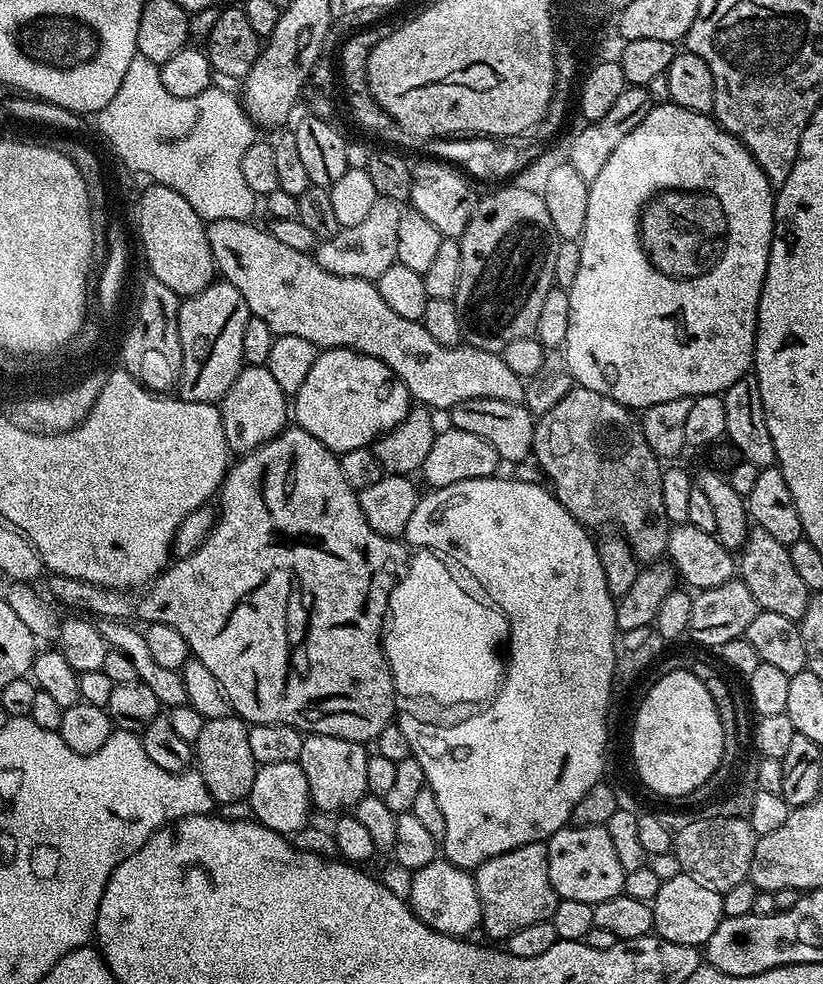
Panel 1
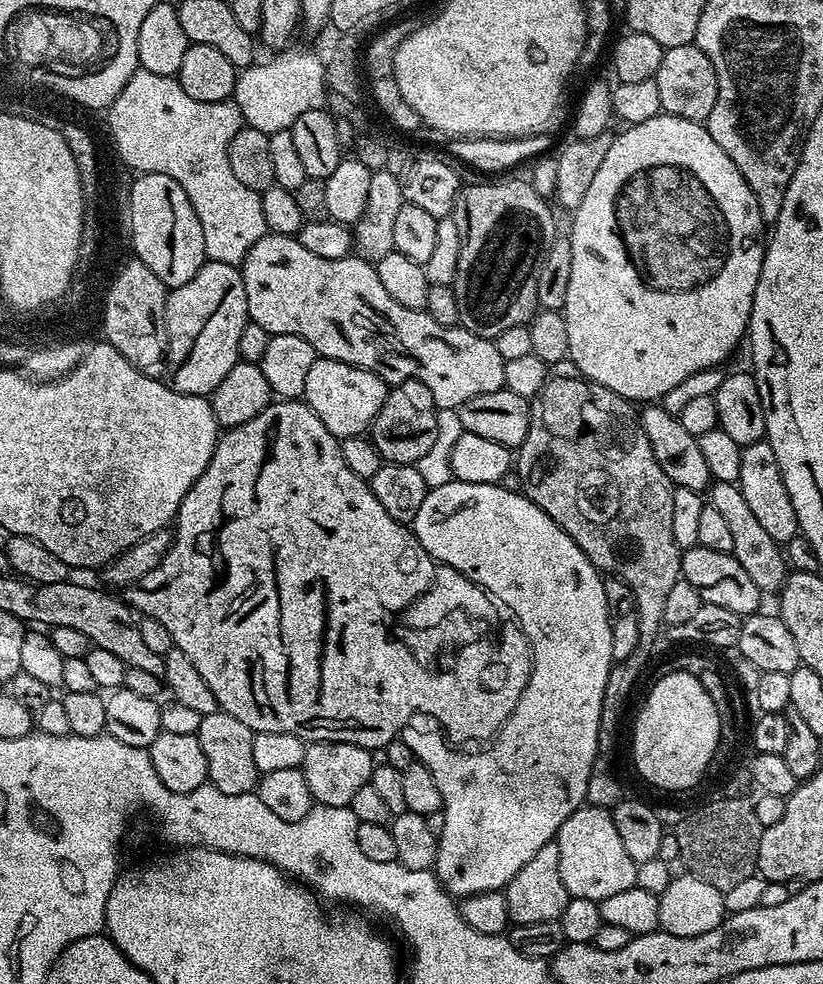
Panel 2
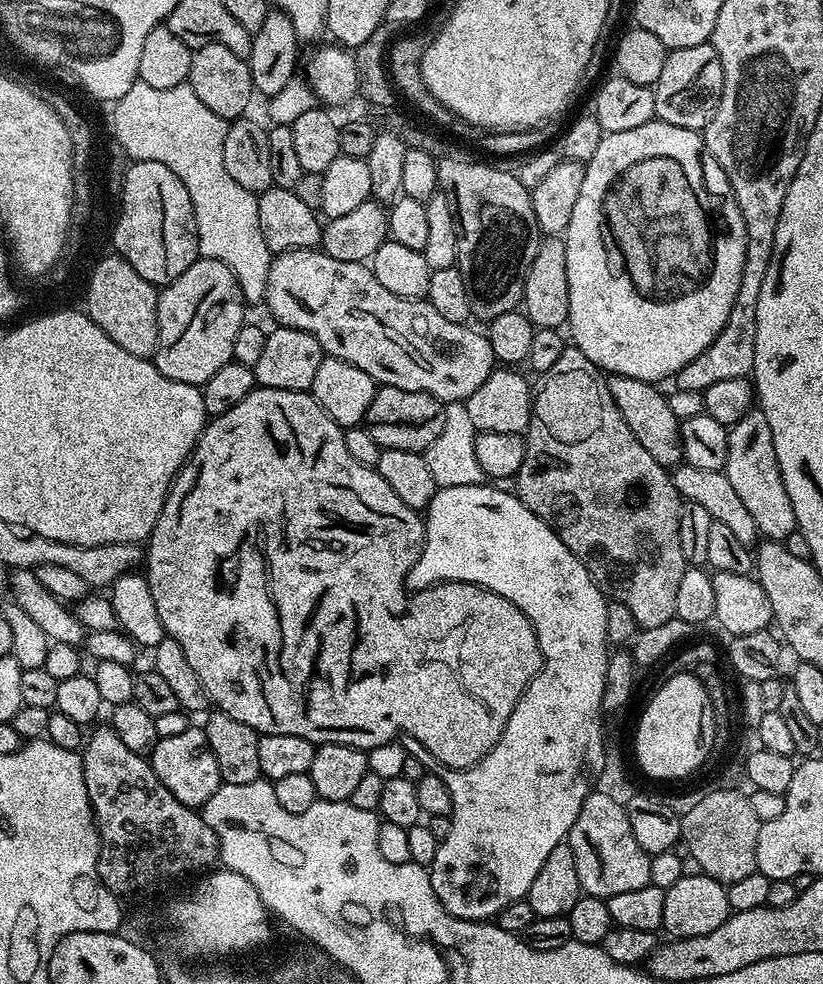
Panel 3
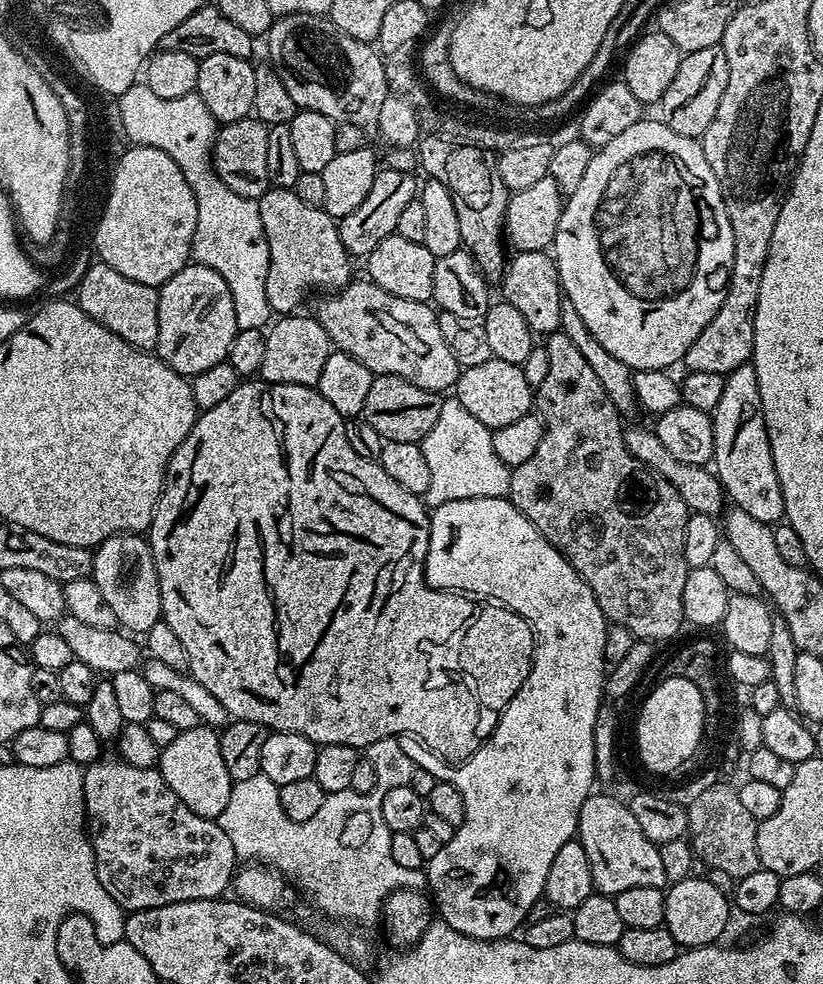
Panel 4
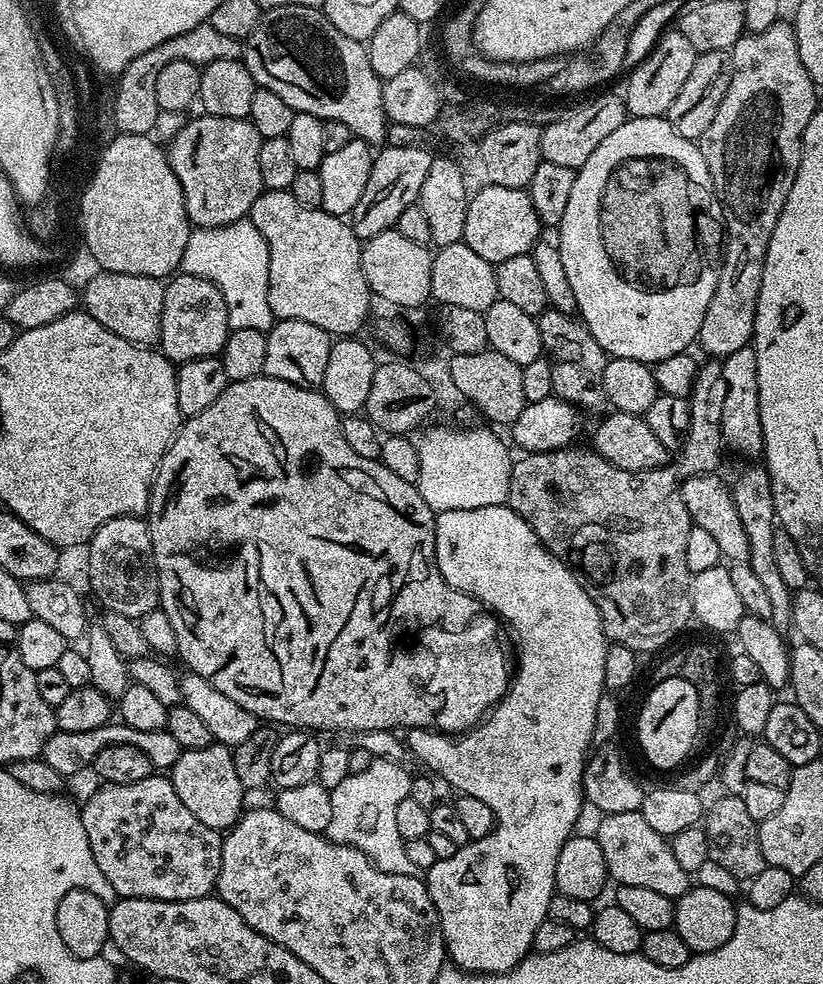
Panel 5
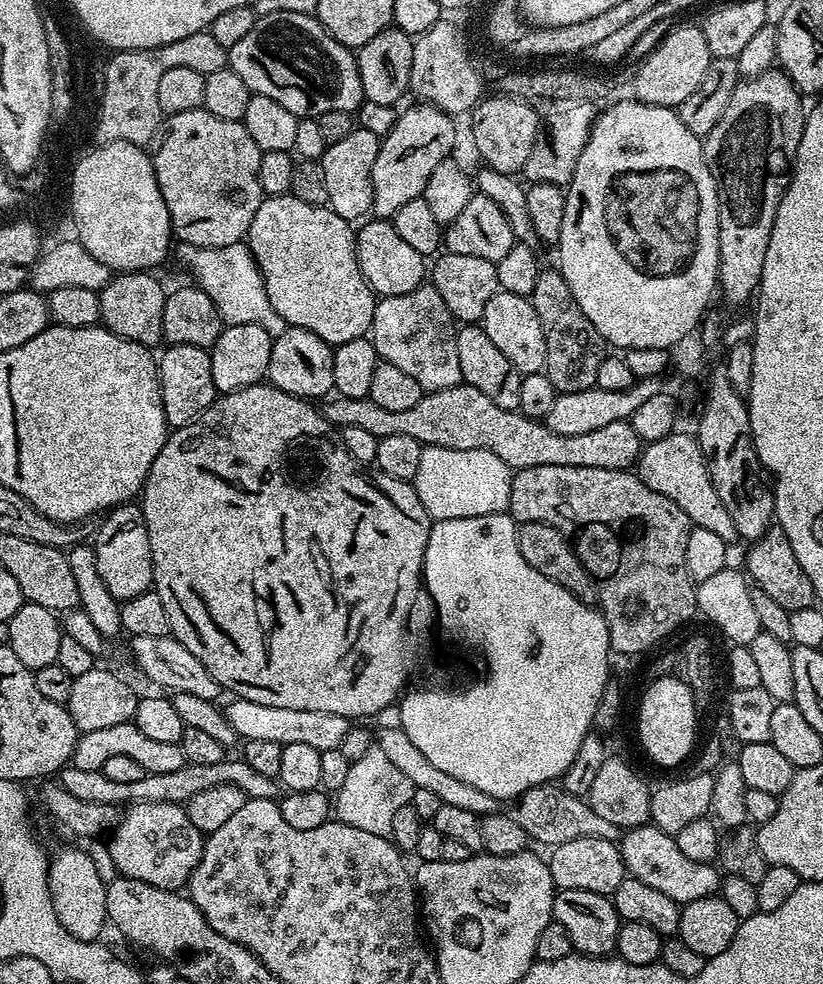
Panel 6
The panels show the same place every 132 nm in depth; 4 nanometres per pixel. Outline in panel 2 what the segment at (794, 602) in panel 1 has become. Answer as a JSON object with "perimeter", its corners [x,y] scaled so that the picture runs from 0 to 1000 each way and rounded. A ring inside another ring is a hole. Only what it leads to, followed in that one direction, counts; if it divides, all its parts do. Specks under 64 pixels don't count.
{"perimeter":[[[872,488],[864,493],[864,500],[863,510],[868,514],[868,518],[872,518],[872,522],[877,522],[877,526],[882,526],[882,532],[888,540],[892,550],[892,559],[888,561],[891,567],[900,573],[902,579],[906,579],[906,583],[911,583],[916,596],[921,596],[925,603],[947,603],[960,580],[954,558],[943,553],[940,547],[936,547],[936,543],[931,543],[931,538],[921,532],[921,525],[911,518],[906,506],[902,506],[898,491],[888,492]]]}

